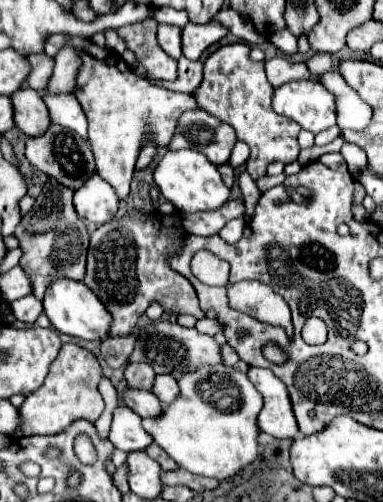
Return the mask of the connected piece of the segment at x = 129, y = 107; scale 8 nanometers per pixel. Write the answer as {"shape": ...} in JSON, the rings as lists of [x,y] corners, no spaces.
{"shape":[[[69,33],[51,35],[45,43],[45,55],[55,59],[63,47],[73,47],[81,61],[73,95],[81,103],[89,121],[87,137],[97,161],[97,173],[117,191],[119,199],[125,199],[129,195],[135,159],[145,143],[143,139],[153,139],[155,143],[163,143],[163,147],[167,147],[179,123],[179,115],[183,115],[183,111],[197,109],[199,105],[191,99],[191,95],[173,93],[137,77],[121,55],[107,47],[97,47],[93,41],[83,37]]]}

